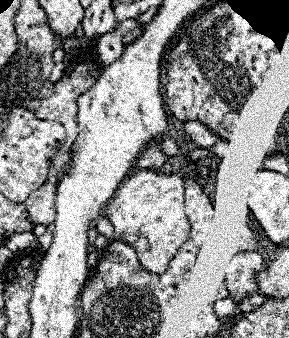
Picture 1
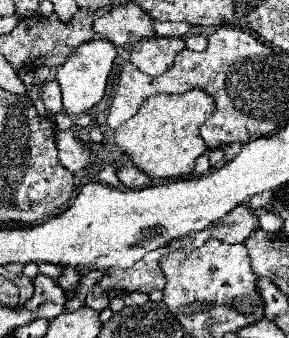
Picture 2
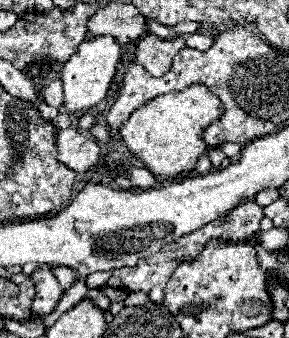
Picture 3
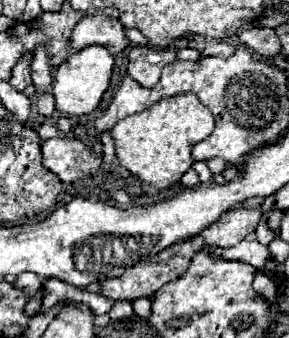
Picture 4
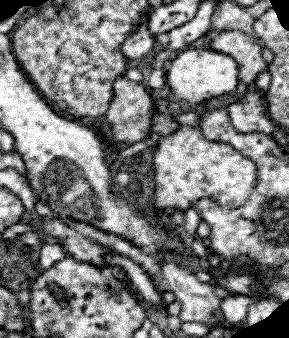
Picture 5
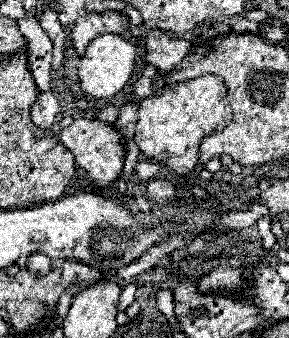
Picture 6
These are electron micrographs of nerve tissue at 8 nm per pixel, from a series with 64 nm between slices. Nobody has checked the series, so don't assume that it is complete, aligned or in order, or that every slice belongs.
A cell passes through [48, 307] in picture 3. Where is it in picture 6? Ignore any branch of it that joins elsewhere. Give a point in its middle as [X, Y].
[39, 265]

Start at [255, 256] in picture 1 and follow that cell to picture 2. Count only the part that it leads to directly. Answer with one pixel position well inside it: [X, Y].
[155, 56]

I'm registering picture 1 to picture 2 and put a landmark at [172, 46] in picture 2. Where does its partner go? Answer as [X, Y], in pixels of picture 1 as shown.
[237, 291]

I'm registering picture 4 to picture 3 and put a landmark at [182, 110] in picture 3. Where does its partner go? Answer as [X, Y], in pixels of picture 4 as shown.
[169, 122]

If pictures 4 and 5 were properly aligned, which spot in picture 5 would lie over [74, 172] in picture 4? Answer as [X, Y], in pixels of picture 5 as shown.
[118, 118]

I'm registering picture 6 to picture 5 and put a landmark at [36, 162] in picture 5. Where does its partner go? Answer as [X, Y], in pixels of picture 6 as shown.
[76, 253]

